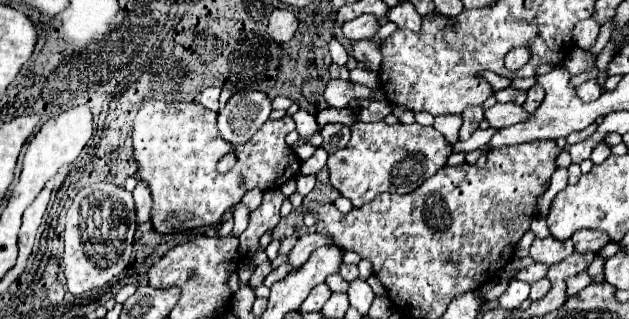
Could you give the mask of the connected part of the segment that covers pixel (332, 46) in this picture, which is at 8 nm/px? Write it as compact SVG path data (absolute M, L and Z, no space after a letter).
M333 37L333 39L331 39L331 42L329 43L329 53L332 62L340 66L347 65L347 53L335 37Z

